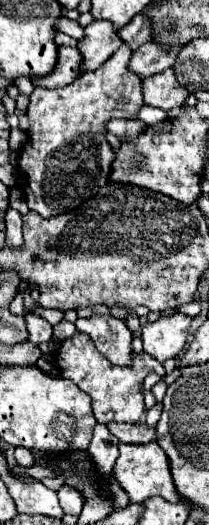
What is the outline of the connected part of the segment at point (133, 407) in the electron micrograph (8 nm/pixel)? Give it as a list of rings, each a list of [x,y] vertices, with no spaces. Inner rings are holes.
[[[75,332],[71,338],[63,340],[63,344],[58,353],[58,366],[61,368],[61,376],[67,380],[73,380],[85,394],[91,396],[93,400],[93,412],[99,424],[107,422],[129,422],[135,424],[139,422],[145,404],[143,404],[143,394],[141,394],[141,384],[143,378],[149,372],[159,374],[161,378],[165,376],[165,370],[161,370],[161,364],[151,358],[147,352],[137,352],[133,356],[131,366],[117,366],[109,362],[87,338],[83,332]]]

